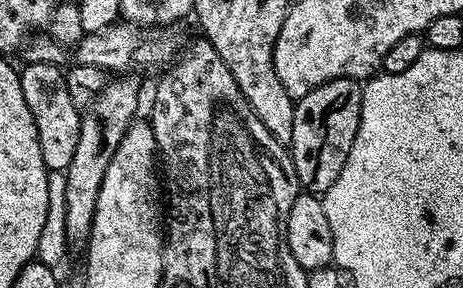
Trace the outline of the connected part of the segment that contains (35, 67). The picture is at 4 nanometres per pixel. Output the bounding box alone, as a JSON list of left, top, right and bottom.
[19,62,81,172]

